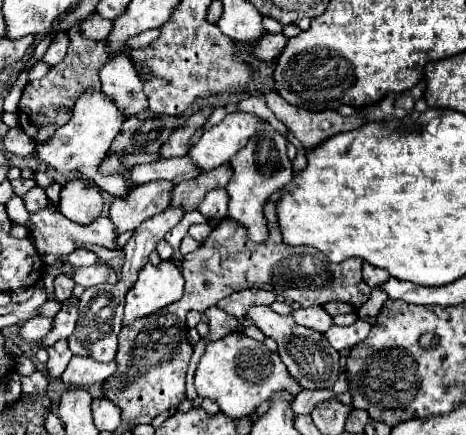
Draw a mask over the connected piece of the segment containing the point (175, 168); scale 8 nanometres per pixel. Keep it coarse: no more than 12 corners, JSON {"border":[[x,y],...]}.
{"border":[[186,156],[160,158],[132,168],[132,180],[170,180],[174,184],[200,174]]}

